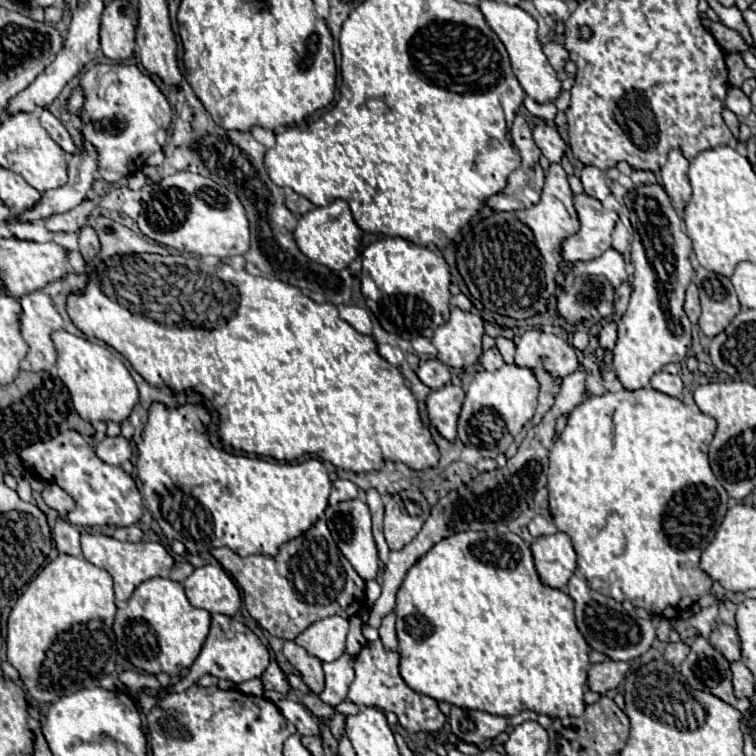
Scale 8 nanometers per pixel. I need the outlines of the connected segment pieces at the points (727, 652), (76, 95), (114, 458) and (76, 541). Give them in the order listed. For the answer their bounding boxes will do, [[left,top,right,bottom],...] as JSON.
[[708,622,740,662],[68,86,84,114],[96,436,132,466],[52,518,82,556]]

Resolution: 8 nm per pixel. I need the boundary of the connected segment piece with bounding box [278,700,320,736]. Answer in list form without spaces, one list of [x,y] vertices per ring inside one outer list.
[[[280,700],[278,702],[278,708],[280,712],[300,730],[302,736],[318,736],[320,734],[320,728],[318,728],[318,722],[312,718],[312,714],[298,702],[292,702],[292,700]]]

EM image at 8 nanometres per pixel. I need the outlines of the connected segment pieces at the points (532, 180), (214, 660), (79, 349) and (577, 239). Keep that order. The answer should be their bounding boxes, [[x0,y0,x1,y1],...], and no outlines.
[[486,114,544,212],[180,614,270,691],[52,330,138,422],[562,194,616,262]]

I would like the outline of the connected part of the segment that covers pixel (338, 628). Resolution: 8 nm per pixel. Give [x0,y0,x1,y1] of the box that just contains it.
[294,616,348,662]

